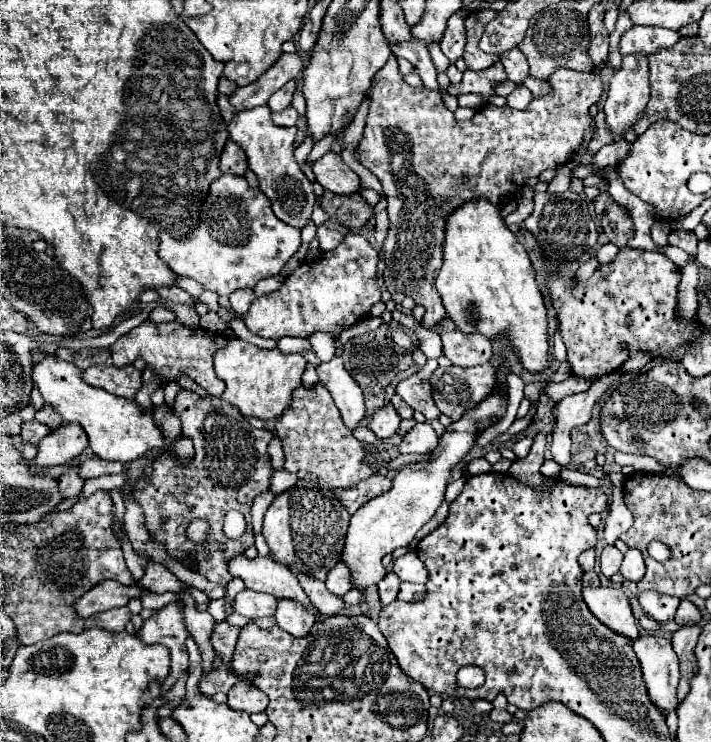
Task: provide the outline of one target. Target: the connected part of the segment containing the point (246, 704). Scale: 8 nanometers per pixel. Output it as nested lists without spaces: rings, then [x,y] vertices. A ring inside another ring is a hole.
[[[238,681],[226,695],[228,695],[228,705],[234,711],[260,713],[260,711],[266,711],[268,707],[268,699],[258,687],[242,683],[242,681]]]

